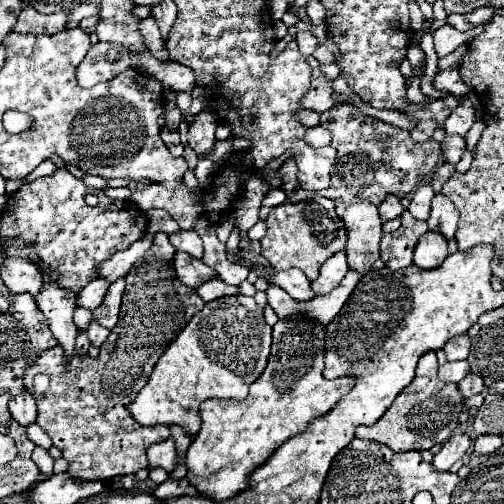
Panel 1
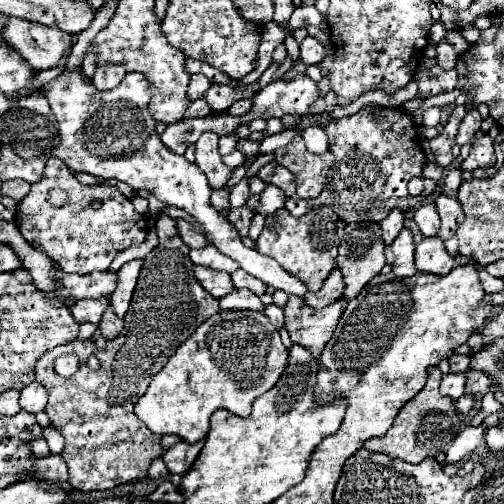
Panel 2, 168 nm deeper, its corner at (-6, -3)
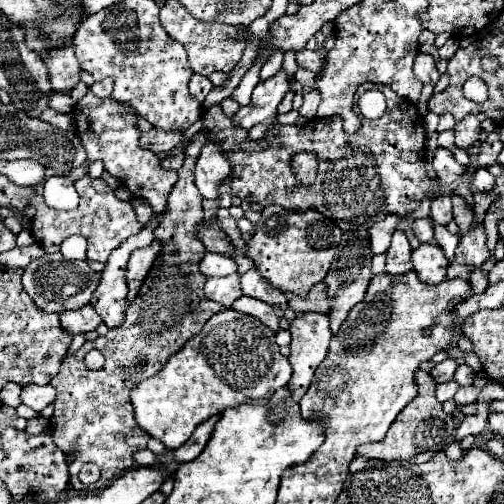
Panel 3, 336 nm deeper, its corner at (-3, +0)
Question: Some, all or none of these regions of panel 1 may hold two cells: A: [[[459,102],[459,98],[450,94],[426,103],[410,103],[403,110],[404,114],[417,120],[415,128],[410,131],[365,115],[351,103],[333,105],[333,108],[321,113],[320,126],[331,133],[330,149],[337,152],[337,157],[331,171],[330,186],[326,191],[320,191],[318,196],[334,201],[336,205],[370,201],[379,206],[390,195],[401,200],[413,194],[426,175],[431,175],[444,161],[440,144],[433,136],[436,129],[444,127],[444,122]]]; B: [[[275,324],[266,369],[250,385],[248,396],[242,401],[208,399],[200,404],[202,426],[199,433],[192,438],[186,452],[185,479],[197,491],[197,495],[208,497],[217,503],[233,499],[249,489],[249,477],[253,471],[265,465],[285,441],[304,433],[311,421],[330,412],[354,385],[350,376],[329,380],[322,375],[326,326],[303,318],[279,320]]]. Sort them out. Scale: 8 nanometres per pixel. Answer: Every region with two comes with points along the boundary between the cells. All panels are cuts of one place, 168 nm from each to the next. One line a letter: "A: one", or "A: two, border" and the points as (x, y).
A: two, border (410, 131), (410, 135), (417, 141), (433, 138)
B: one

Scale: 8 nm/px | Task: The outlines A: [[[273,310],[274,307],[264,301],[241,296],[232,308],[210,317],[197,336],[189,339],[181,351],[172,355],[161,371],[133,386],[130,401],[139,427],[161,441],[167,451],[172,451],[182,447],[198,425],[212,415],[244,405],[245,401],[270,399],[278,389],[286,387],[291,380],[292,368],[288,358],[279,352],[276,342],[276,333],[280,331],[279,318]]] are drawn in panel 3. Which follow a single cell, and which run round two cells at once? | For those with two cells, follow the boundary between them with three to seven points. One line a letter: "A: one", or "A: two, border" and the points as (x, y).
A: two, border (232, 308), (255, 316), (275, 334)

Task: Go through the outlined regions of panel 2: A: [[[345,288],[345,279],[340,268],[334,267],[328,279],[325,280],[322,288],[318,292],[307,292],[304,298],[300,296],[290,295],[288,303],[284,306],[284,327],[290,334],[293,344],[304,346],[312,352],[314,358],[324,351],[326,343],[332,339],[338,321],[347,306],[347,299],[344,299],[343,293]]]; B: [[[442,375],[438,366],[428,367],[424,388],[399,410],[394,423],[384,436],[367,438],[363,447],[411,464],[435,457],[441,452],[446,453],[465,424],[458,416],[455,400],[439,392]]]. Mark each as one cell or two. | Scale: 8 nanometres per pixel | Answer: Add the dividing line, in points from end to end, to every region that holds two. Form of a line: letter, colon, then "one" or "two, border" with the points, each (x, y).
A: two, border (342, 295), (319, 309), (309, 305), (304, 298)
B: one

